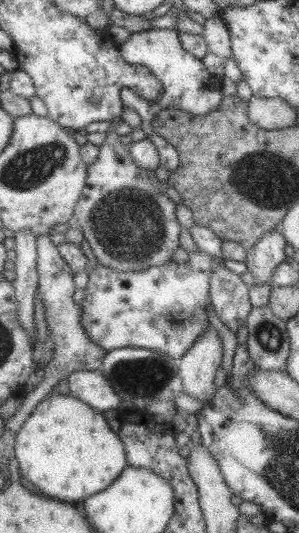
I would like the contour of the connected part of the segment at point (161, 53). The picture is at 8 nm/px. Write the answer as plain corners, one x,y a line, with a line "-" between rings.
151,28
139,33
132,33
125,41
118,44
123,59
131,65
145,66
164,85
161,100
145,100
139,98
130,87
122,87
121,98
125,108
132,109
141,116
142,128
147,139
157,147
160,165
171,173
179,167
180,157
168,142
153,131
153,118
159,112
168,108
185,111
192,116
209,115
216,111
224,99
221,92
221,79
211,74
202,62
202,59
191,55
183,49
177,29

